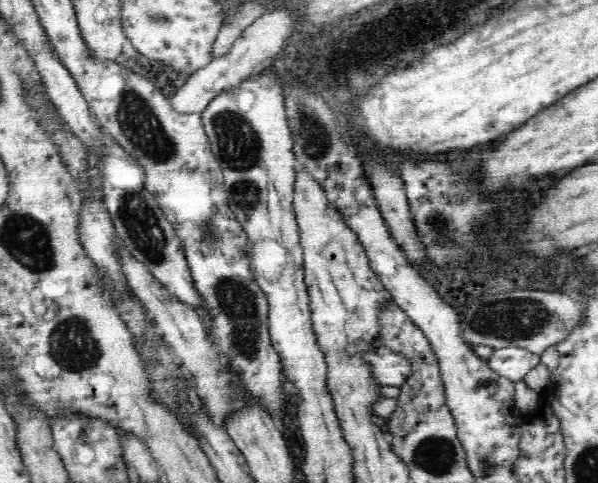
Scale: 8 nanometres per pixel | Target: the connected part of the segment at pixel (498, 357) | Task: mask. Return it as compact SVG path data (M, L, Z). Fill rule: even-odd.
M515 345L495 349L486 360L493 372L512 380L514 383L524 380L540 363L541 356Z

